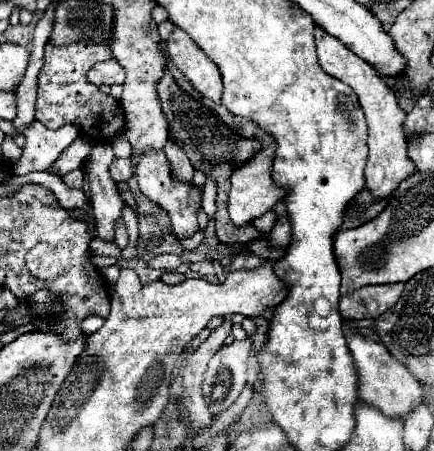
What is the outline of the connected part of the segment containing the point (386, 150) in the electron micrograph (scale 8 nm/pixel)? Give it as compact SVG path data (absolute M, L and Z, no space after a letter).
M316 27L314 37L316 37L316 51L318 51L318 61L320 61L322 69L328 75L350 85L354 89L354 93L358 95L358 101L366 115L366 125L368 125L366 187L372 191L372 195L376 199L384 199L400 185L400 181L404 181L406 177L410 177L416 171L414 163L410 161L410 157L406 153L404 129L400 129L400 125L404 125L406 113L400 109L396 97L390 93L390 89L384 85L384 81L376 75L376 71L364 59L360 59L356 53L352 53L346 45L342 45L336 37L330 37L320 27Z

